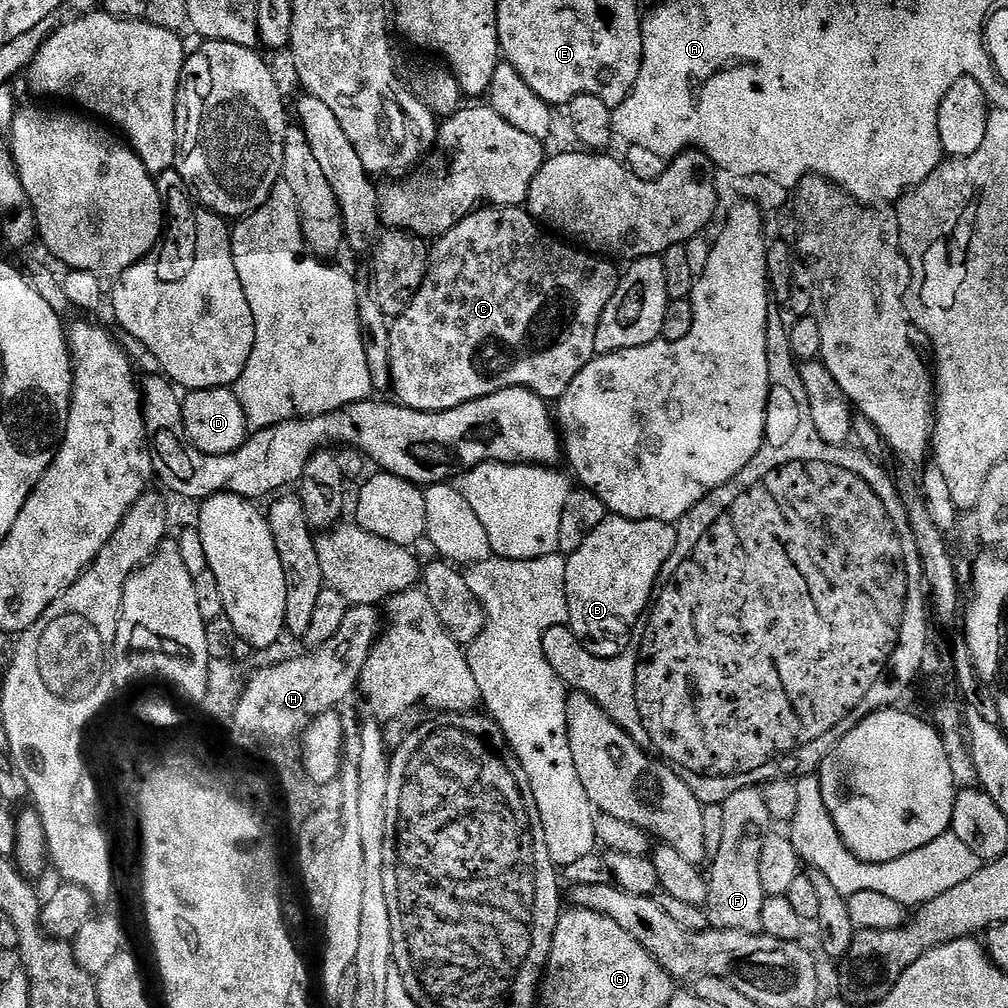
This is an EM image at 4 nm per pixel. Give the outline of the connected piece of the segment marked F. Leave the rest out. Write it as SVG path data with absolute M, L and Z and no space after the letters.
M737 787L730 798L723 803L725 818L723 819L722 844L716 856L711 857L712 872L707 873L708 878L708 902L706 911L708 923L713 929L738 930L739 932L759 933L762 929L762 906L765 902L765 894L762 890L762 878L758 875L758 858L762 855L762 842L770 832L770 821L763 791L757 788Z

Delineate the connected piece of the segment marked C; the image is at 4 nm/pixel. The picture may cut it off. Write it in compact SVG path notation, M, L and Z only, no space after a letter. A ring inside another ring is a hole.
M481 206L431 245L431 263L422 286L414 294L410 306L406 306L404 313L395 317L390 324L391 391L396 392L397 401L418 402L422 412L445 412L507 388L528 388L532 392L537 392L546 401L559 401L566 386L570 386L570 382L574 382L578 373L596 356L594 338L598 330L598 322L602 318L604 307L610 302L616 289L618 271L616 272L617 265L611 259L601 258L576 246L569 246L555 235L544 236L544 232L545 229L537 224L523 207Z

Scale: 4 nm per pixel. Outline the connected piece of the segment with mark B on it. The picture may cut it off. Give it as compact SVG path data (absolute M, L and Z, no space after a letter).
M615 514L603 520L578 546L578 550L567 557L566 602L568 603L568 627L581 641L588 642L593 636L600 640L603 636L627 637L635 628L656 591L656 580L660 577L662 566L670 558L676 545L676 528L662 520L627 520Z

